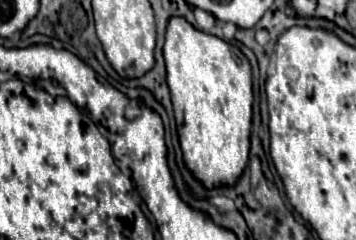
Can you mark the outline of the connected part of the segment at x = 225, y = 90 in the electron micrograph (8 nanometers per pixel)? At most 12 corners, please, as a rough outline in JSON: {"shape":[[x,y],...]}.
{"shape":[[172,16],[164,60],[184,162],[204,186],[248,162],[252,68]]}

